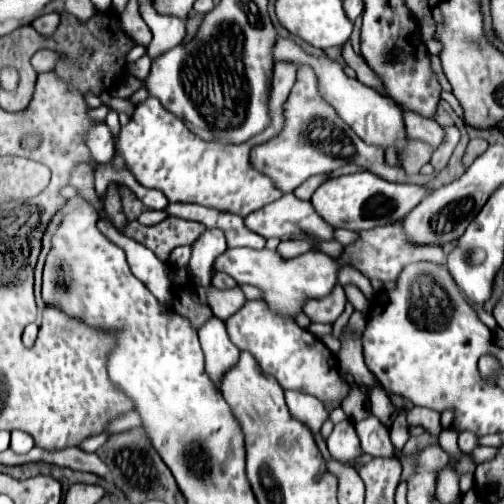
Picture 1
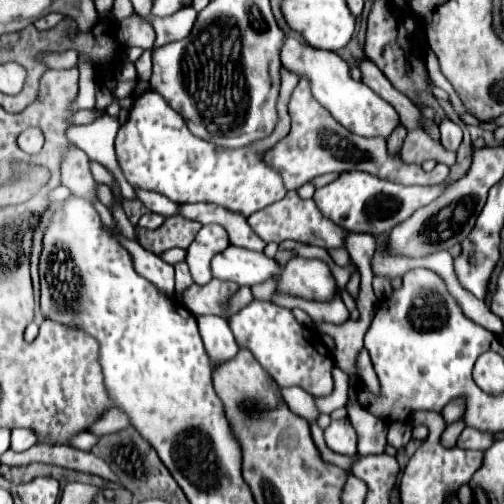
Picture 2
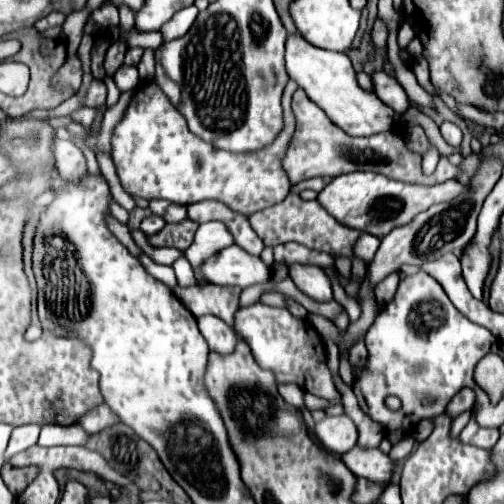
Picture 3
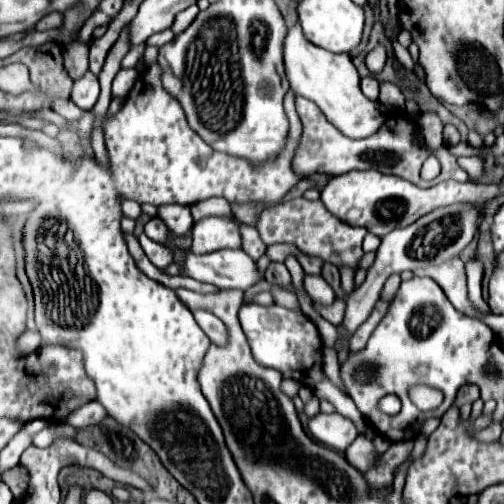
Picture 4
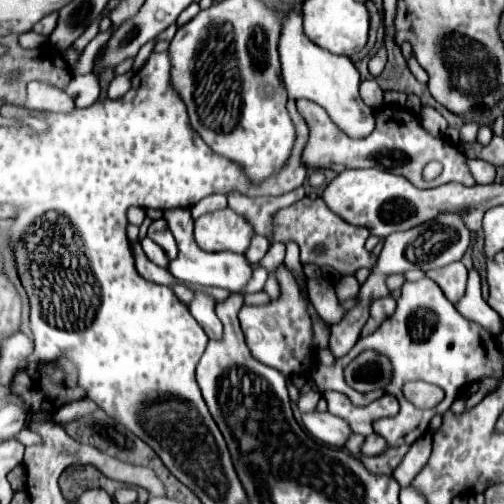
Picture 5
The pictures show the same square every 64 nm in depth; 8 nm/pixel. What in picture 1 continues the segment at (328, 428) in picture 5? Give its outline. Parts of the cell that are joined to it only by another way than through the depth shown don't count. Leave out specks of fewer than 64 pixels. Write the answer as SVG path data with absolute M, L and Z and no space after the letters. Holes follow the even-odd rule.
M342 420L340 424L336 424L332 434L326 438L326 442L330 454L340 462L350 462L362 454L360 440L354 432L352 420Z

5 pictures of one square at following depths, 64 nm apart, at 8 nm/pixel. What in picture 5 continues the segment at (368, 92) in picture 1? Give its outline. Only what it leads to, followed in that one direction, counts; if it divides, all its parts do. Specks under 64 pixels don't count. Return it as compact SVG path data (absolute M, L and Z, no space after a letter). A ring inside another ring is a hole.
M292 10L286 18L282 18L278 54L280 54L280 66L282 66L282 82L286 86L288 98L292 100L308 98L320 104L328 112L328 116L338 124L338 128L352 138L364 138L372 132L374 116L372 116L372 108L368 108L360 100L358 70L354 68L348 56L338 56L320 48L304 34L300 10Z

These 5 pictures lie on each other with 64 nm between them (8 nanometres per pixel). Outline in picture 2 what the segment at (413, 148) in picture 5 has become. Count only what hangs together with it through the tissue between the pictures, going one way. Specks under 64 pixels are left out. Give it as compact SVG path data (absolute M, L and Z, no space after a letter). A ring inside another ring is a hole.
M300 80L296 90L290 98L290 116L292 116L292 130L290 136L286 136L276 148L272 148L272 164L280 168L280 174L284 176L284 186L288 190L298 190L302 184L310 182L316 176L328 174L328 172L348 172L348 170L364 170L374 176L394 180L400 184L440 184L448 178L450 166L436 164L432 172L424 172L418 164L408 164L400 158L400 152L390 154L386 138L360 138L352 132L348 132L344 126L340 126L324 106L320 106L308 88L306 80Z

